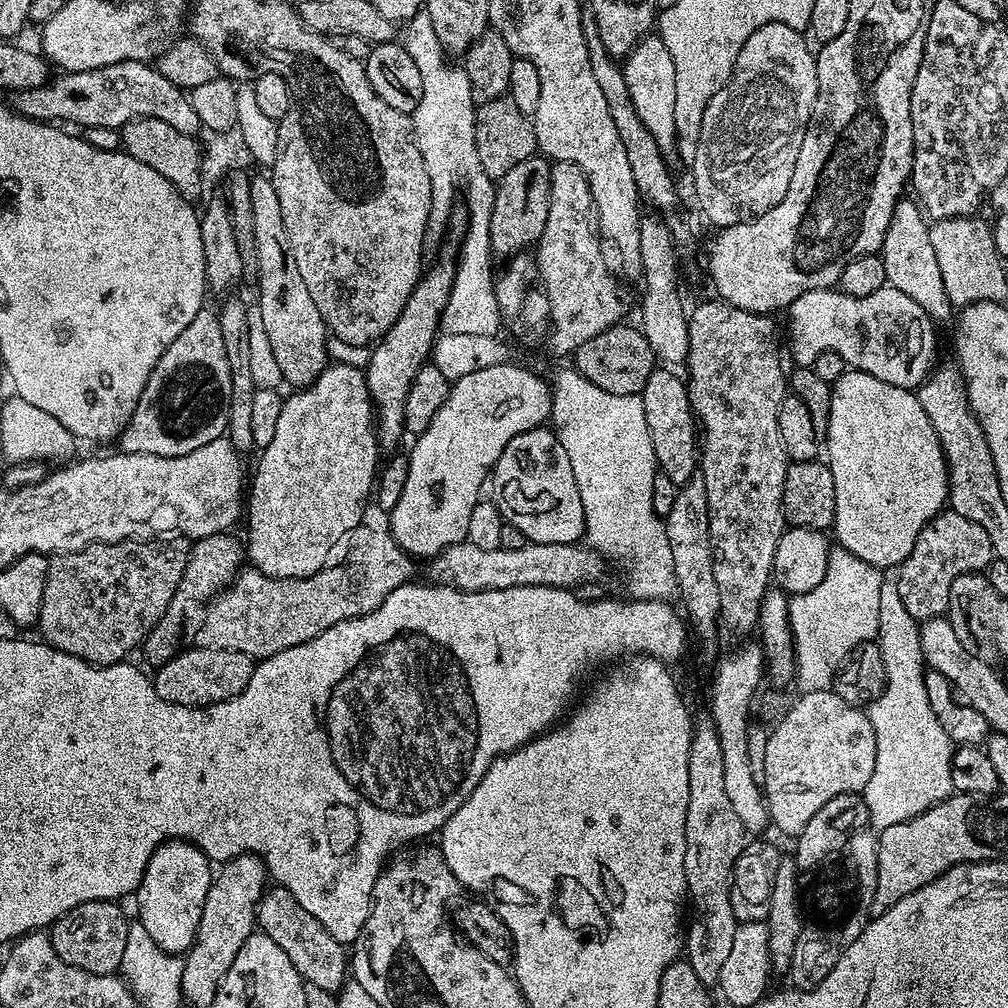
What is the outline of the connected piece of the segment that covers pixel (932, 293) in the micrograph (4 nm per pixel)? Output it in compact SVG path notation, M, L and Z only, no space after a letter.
M901 198L896 203L890 226L886 230L884 245L878 253L886 266L886 278L891 287L902 290L906 298L914 298L934 322L951 321L954 316L952 299L946 294L942 270L938 270L938 257L934 255L934 242L930 242L930 224L915 199Z

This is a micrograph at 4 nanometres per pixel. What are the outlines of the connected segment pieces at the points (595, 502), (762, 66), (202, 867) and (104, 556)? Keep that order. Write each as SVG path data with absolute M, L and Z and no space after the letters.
M572 366L558 369L556 377L551 377L550 387L552 389L552 414L550 420L558 429L562 446L566 446L566 454L569 456L570 466L574 470L574 482L578 482L578 494L582 494L582 510L584 511L583 539L586 541L587 547L594 549L599 556L604 557L605 561L612 562L612 560L617 560L625 568L624 584L628 587L627 595L631 599L671 601L677 595L677 591L676 579L674 578L674 557L670 554L670 542L663 538L657 538L657 540L628 540L631 536L640 536L643 532L650 531L655 524L656 527L658 524L658 517L652 502L654 478L658 471L656 467L656 455L654 454L654 446L650 442L650 430L646 426L646 410L642 406L639 395L623 397L617 394L608 394L604 390L599 389L594 383L588 381L582 373L576 371L575 367Z
M767 24L754 30L754 34L750 34L750 38L746 38L742 50L738 50L738 58L732 71L732 77L724 83L722 90L718 90L718 94L714 94L714 98L710 98L710 102L706 106L706 114L702 114L702 134L698 134L698 154L696 161L690 166L690 172L692 172L692 184L696 187L696 196L700 199L700 208L704 211L705 218L710 223L716 224L717 229L729 228L735 224L753 220L756 216L766 214L766 210L778 206L778 202L782 202L782 198L786 198L786 186L790 186L790 178L794 178L798 150L802 150L802 138L808 129L818 94L816 57L813 49L808 49L809 41L807 39L804 41L800 36L803 35L797 29L785 24Z
M167 840L154 850L142 874L142 882L134 893L134 901L140 907L138 923L162 950L184 954L192 947L198 922L202 918L202 906L213 879L214 868L208 855L189 840Z
M157 538L154 540L119 540L113 544L88 544L77 552L62 552L53 555L48 561L46 570L46 590L42 598L42 610L40 611L40 623L38 631L41 632L43 643L58 649L60 652L70 654L74 658L82 658L88 664L94 664L98 668L105 668L111 664L118 664L129 659L132 651L139 649L144 640L150 634L152 627L159 622L168 612L168 607L176 599L176 591L182 582L182 574L186 570L190 544L184 538Z

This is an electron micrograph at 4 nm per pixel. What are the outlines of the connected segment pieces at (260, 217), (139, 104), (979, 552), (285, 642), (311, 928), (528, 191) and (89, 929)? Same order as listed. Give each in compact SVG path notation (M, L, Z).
M267 175L251 177L250 204L254 206L254 246L258 262L255 279L260 283L258 306L262 310L262 326L266 326L274 358L284 375L284 384L307 386L329 367L330 333L324 327L322 314L318 314L318 306L314 306L314 298L310 298L310 290L306 290L306 282L302 282L298 262L294 262L294 250L290 246L290 238L286 238L286 225L282 223L278 190L274 190Z
M127 60L112 66L102 66L98 70L64 72L55 80L56 77L51 82L37 88L19 89L13 95L16 97L10 100L11 107L30 120L41 122L69 120L72 124L80 124L81 129L93 128L94 126L110 126L121 129L126 122L131 120L154 118L158 122L167 122L170 126L174 126L174 130L182 130L182 134L196 136L201 131L202 125L189 100L189 93L183 88L174 86L174 82L170 82L170 78L161 74L159 67L143 60Z
M951 510L939 512L933 520L928 521L922 534L918 534L914 550L910 550L910 554L898 566L900 574L895 577L898 591L916 621L944 616L954 580L959 575L983 573L993 559L990 534L986 534L978 522L970 522L970 518Z
M362 522L354 526L354 530L342 534L342 538L338 538L338 542L330 546L330 555L326 558L322 570L306 578L270 578L257 568L245 567L236 579L220 595L213 596L205 607L209 608L200 620L195 643L201 648L234 650L262 661L282 650L290 650L290 646L310 642L310 638L322 634L322 630L330 630L330 626L338 622L370 614L386 598L386 594L413 579L412 564L413 557L405 552L387 527L371 528L368 522Z
M279 886L269 887L256 906L256 922L259 931L282 946L286 958L294 962L294 970L298 970L300 977L311 987L313 984L318 991L331 994L338 993L344 987L350 976L350 956L345 945L339 944L325 930L322 922L314 918L314 914L306 914L290 890Z
M537 154L526 158L526 162L518 162L518 166L514 166L496 184L494 210L490 214L490 246L493 257L511 258L519 256L525 250L539 244L542 230L546 230L546 214L550 210L551 173L552 164L543 155Z
M91 900L82 902L66 914L62 914L50 926L54 954L58 954L62 962L70 962L70 966L78 966L78 970L86 970L90 974L110 976L119 973L122 954L126 950L126 934L130 923L130 917L119 908L120 906L115 900Z

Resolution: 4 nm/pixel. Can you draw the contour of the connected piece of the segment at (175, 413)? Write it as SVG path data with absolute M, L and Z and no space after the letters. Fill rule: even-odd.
M200 308L190 326L158 358L131 420L118 437L119 451L174 458L190 454L190 450L198 450L198 446L206 446L206 442L227 433L230 362L226 362L220 317L210 308Z

